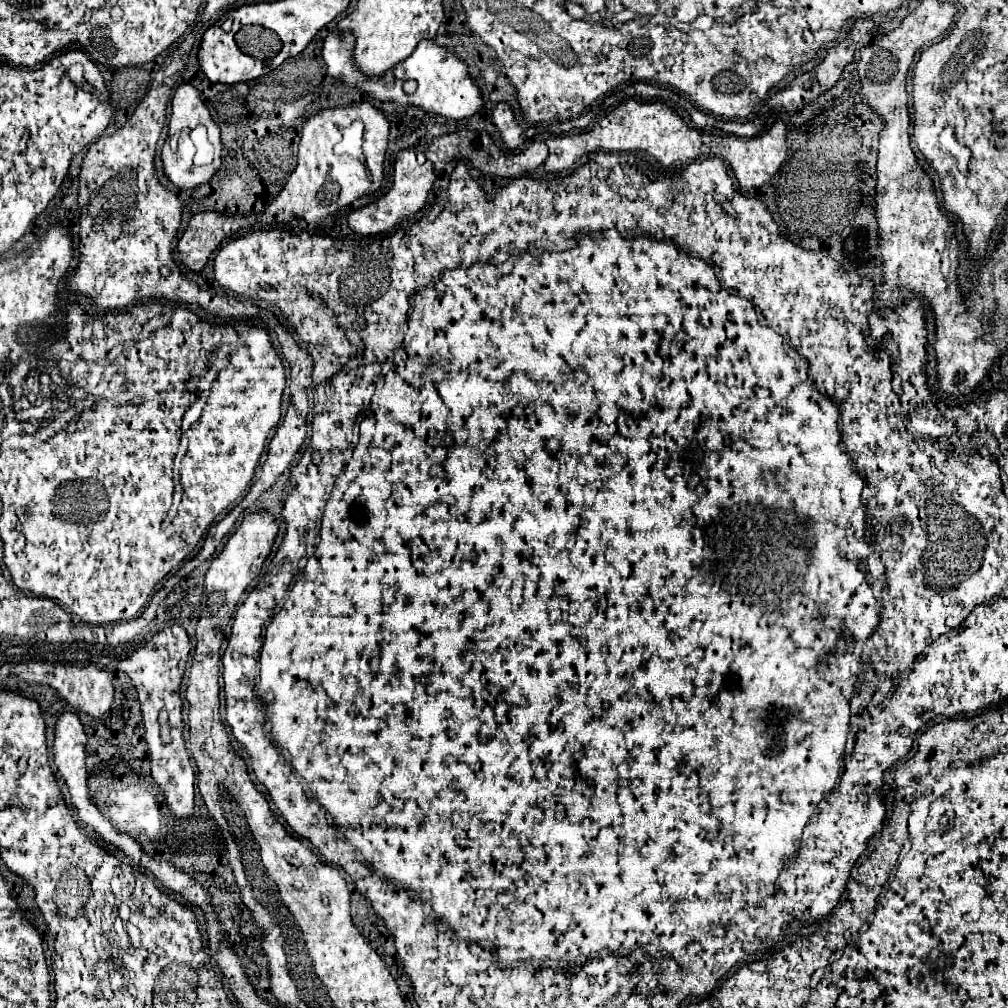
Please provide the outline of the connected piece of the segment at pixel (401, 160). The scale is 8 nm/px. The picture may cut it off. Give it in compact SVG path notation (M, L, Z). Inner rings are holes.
M452 134L440 136L440 138L432 140L426 150L428 150L426 152L426 162L418 160L415 147L400 150L396 154L394 162L394 186L380 200L374 201L364 206L364 208L358 208L356 212L352 212L348 216L348 224L350 224L350 228L354 232L364 234L364 236L388 232L390 228L394 228L400 222L404 222L402 218L412 218L424 206L424 202L428 198L428 192L430 192L436 176L440 174L440 170L444 170L446 158L454 158L456 156L456 138Z

